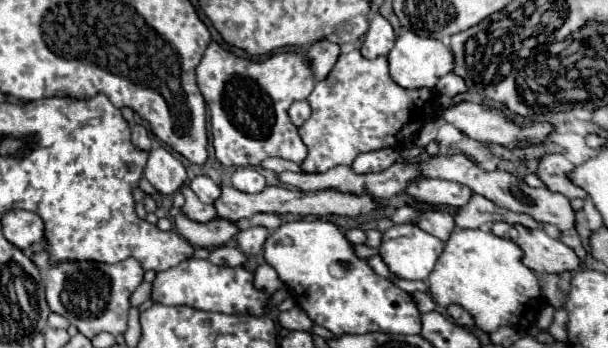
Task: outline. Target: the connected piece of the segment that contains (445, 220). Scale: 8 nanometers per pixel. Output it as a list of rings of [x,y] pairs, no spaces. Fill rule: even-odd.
[[[423,211],[417,217],[417,225],[423,231],[439,237],[441,241],[447,241],[447,237],[451,237],[451,233],[455,231],[455,219],[445,211]]]

